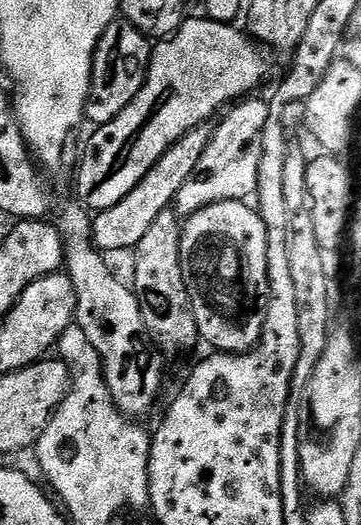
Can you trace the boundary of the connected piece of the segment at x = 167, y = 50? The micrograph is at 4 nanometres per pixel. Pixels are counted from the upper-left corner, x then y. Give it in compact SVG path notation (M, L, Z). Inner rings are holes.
M208 18L201 20L186 19L185 23L168 38L161 38L152 45L152 56L149 71L146 74L142 88L126 108L106 124L96 129L90 138L89 145L84 145L83 155L76 169L77 196L76 199L90 213L96 214L115 206L137 183L145 177L147 170L159 162L159 158L179 138L183 138L192 128L212 121L212 116L224 104L232 105L242 98L248 97L265 80L269 72L269 60L264 56L262 45L258 44L248 31L237 29L233 24L220 24Z

